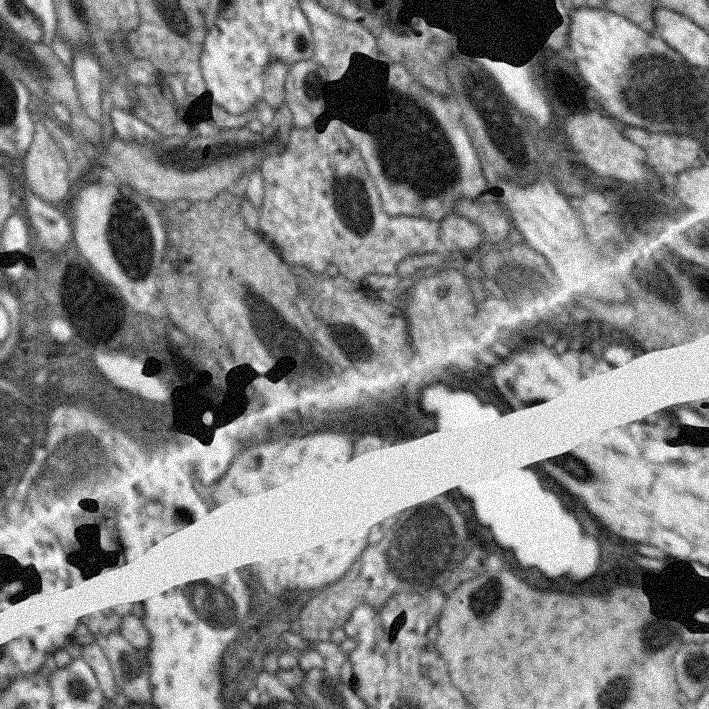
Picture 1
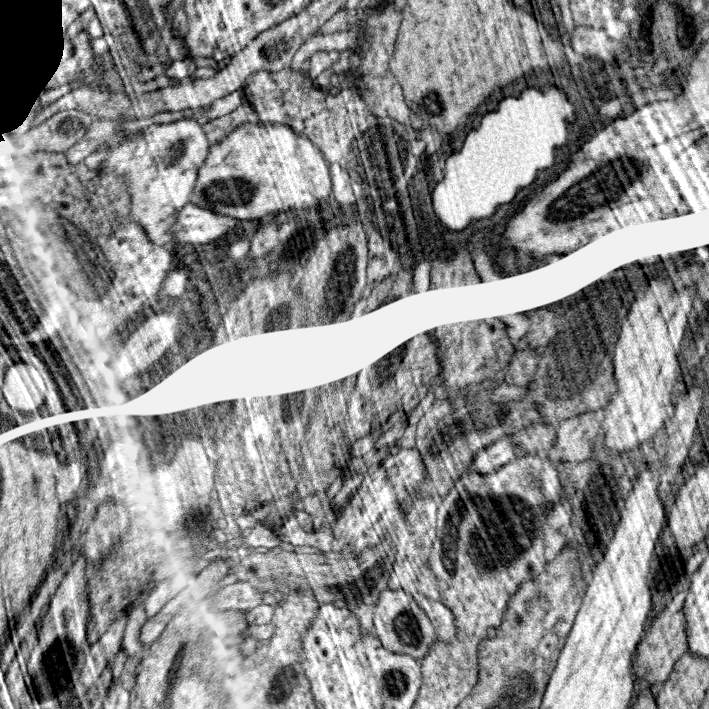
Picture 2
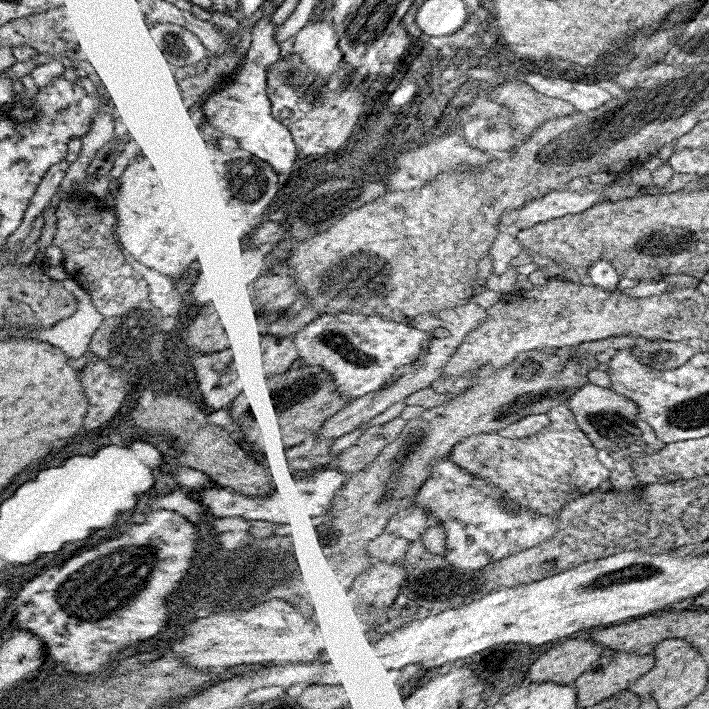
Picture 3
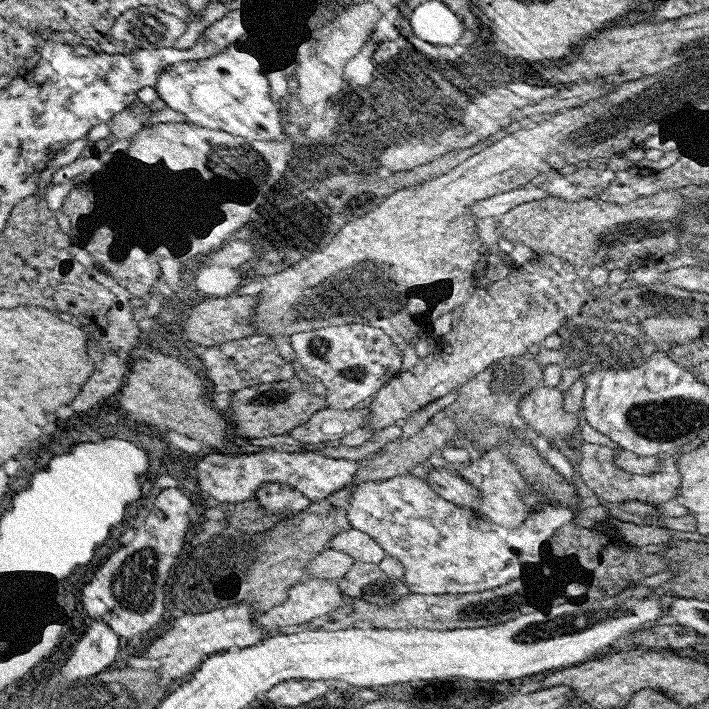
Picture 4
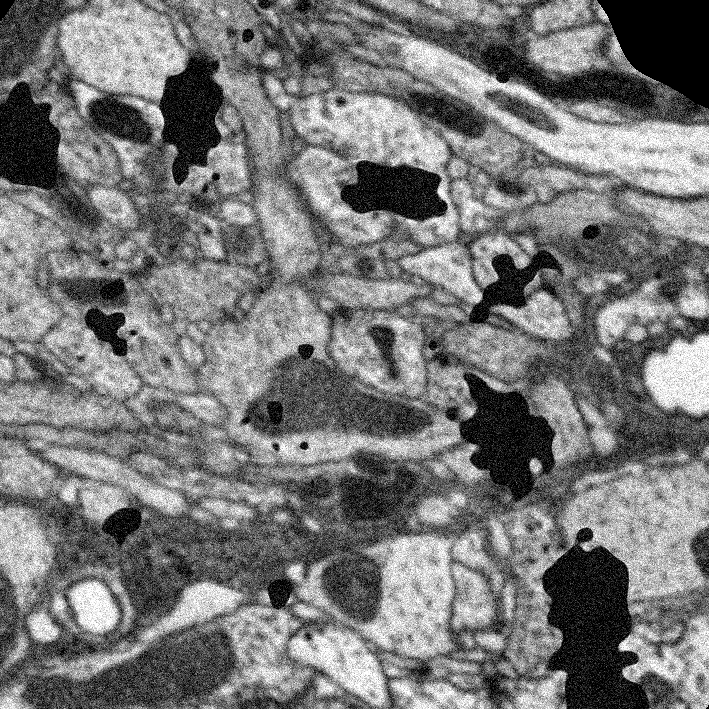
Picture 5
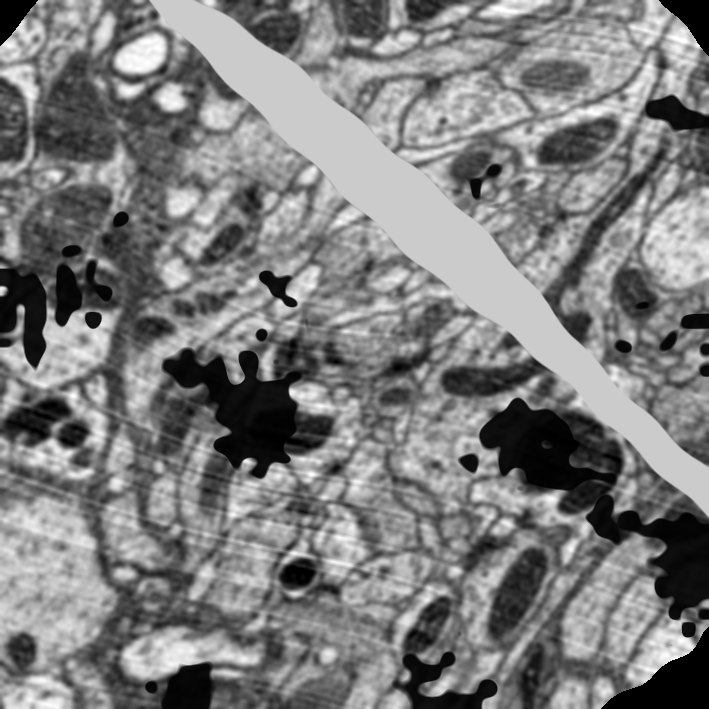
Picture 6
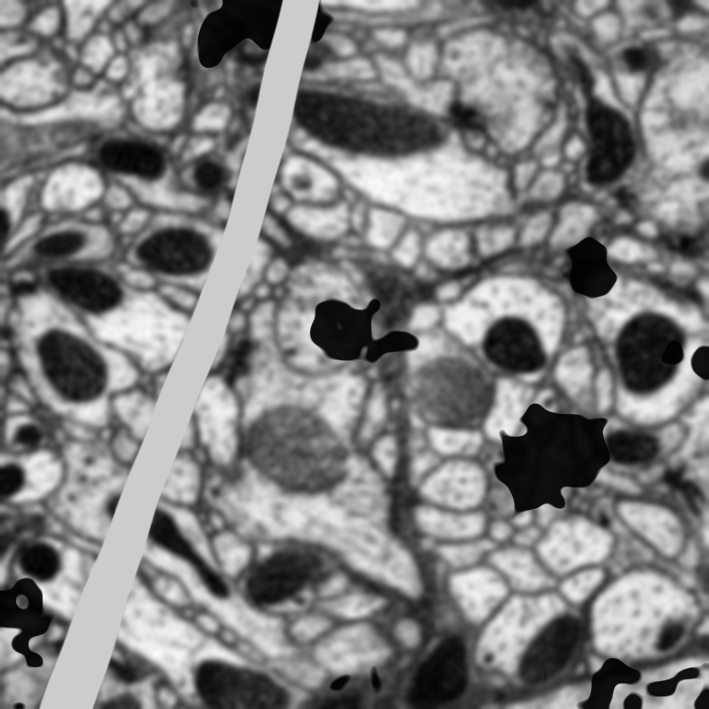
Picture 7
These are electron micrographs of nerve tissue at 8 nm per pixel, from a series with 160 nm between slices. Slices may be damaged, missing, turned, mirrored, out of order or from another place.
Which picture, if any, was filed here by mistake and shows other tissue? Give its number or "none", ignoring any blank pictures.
7

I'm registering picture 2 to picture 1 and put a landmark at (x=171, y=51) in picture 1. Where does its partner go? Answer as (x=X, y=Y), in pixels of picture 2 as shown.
(x=254, y=675)

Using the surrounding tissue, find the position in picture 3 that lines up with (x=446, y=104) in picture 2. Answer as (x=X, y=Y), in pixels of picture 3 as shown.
(x=67, y=417)

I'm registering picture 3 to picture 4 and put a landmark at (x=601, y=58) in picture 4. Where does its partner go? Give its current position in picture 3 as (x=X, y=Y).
(x=605, y=52)

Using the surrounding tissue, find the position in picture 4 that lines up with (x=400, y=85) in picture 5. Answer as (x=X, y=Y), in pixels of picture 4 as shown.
(x=492, y=616)

